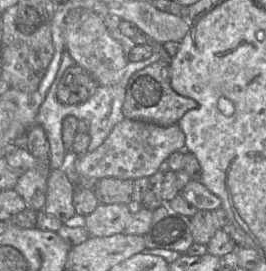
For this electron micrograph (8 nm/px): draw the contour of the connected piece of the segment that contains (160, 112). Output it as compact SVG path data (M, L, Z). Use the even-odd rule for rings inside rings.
M160 59L135 72L128 81L122 111L125 118L145 121L159 126L170 126L179 122L183 115L199 106L192 98L175 92L171 86L171 63Z

